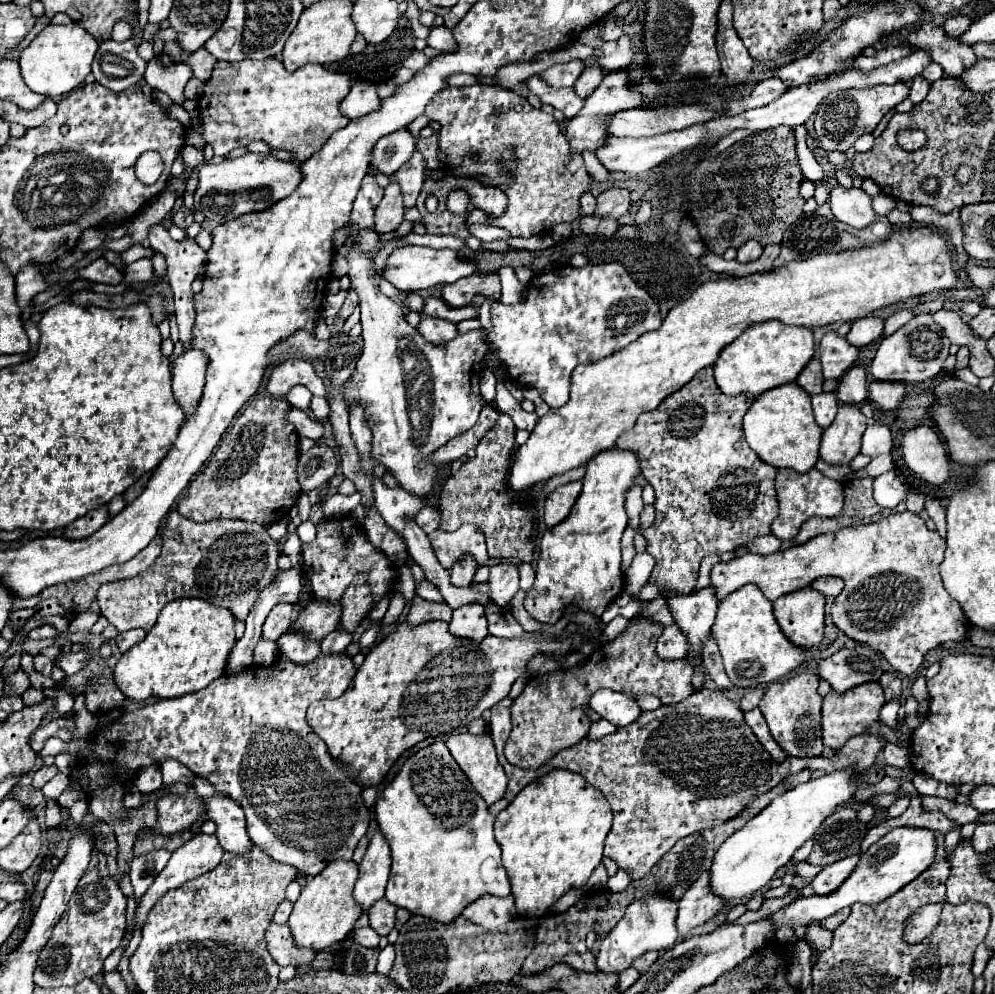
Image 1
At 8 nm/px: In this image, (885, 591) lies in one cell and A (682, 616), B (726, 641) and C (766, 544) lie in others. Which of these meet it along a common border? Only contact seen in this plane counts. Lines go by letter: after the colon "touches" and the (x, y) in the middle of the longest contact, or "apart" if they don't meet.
A: touches (714, 593)
B: touches (744, 585)
C: touches (763, 554)

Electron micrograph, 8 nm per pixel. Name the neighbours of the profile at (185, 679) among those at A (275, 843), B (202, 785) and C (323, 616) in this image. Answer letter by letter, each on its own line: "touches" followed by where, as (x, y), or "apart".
A: touches (194, 691)
B: apart
C: apart

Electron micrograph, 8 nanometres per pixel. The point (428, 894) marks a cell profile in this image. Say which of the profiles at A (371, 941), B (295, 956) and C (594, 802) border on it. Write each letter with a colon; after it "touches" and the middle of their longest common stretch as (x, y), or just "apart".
A: apart
B: apart
C: touches (500, 856)

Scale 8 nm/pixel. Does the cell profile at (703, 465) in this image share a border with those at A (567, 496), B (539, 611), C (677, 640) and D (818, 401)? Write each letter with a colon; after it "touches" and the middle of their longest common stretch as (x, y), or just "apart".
A: apart
B: touches (633, 453)
C: apart
D: apart

